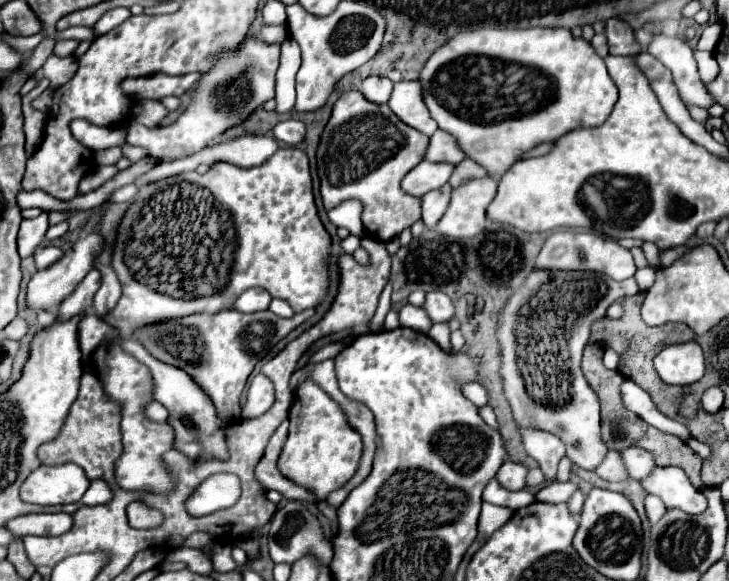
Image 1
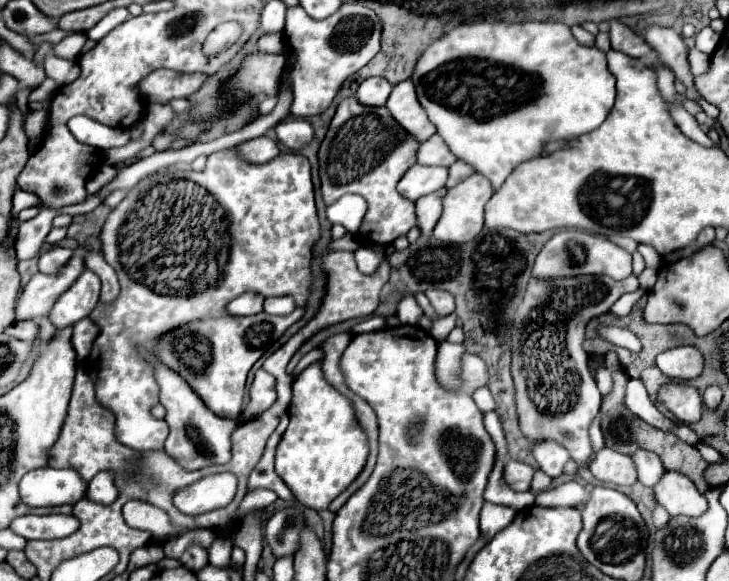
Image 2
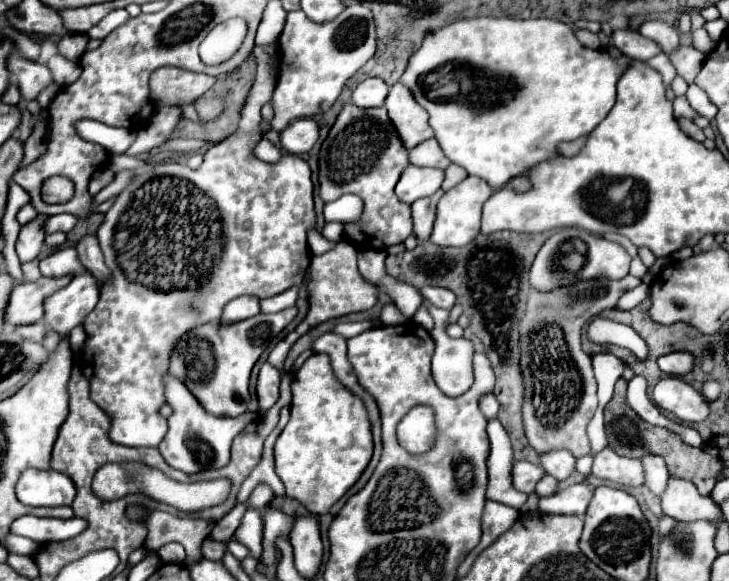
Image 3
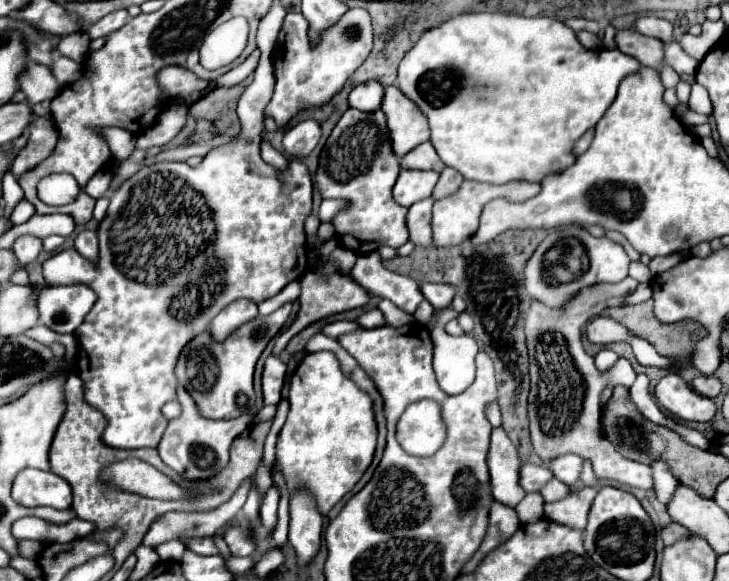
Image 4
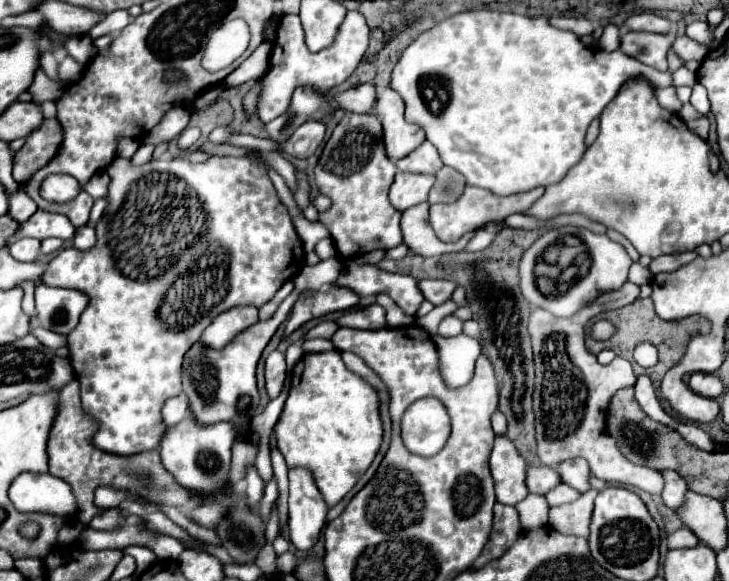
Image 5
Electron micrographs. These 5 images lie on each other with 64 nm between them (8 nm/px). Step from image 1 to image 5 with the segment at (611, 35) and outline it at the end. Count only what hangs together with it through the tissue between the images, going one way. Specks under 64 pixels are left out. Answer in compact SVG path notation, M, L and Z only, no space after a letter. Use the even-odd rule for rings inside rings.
M624 32L620 50L642 64L648 64L656 70L668 70L668 50L674 44L676 34L646 34L646 32Z

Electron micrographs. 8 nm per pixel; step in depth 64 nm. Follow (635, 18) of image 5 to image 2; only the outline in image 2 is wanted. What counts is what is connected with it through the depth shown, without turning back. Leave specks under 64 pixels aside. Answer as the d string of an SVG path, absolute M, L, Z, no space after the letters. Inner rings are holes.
M648 26L644 30L644 38L656 50L656 54L660 54L664 58L664 62L674 70L676 78L682 80L686 84L686 88L692 88L694 78L692 78L688 62L686 62L688 48L686 48L682 36L678 32L674 32L672 28Z

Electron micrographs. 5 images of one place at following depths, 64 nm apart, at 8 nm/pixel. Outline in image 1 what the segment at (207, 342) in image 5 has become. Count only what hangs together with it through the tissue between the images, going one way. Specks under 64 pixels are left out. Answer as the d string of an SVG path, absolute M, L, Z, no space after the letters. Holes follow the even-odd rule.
M250 288L246 290L236 302L234 302L234 310L238 312L260 312L260 310L266 310L268 304L270 304L270 294L266 290L260 290L260 288Z

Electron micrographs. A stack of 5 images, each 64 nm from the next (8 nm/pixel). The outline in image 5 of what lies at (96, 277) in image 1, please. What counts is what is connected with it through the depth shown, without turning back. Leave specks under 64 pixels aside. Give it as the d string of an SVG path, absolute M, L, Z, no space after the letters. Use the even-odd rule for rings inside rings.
M46 284L36 286L36 310L40 326L64 336L76 328L86 302L88 296L78 290L50 288Z

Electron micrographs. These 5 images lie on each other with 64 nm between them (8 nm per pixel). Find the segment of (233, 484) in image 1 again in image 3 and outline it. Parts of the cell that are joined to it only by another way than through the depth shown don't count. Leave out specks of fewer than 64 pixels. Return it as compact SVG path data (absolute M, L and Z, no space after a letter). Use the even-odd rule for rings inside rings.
M122 462L122 464L104 464L96 472L92 488L98 498L120 498L120 496L134 492L134 494L144 494L158 502L176 506L178 510L194 512L194 510L224 502L230 492L230 482L228 480L212 480L212 482L196 482L196 484L178 484L178 482L172 482L170 478L166 478L160 470L142 466L142 462Z

